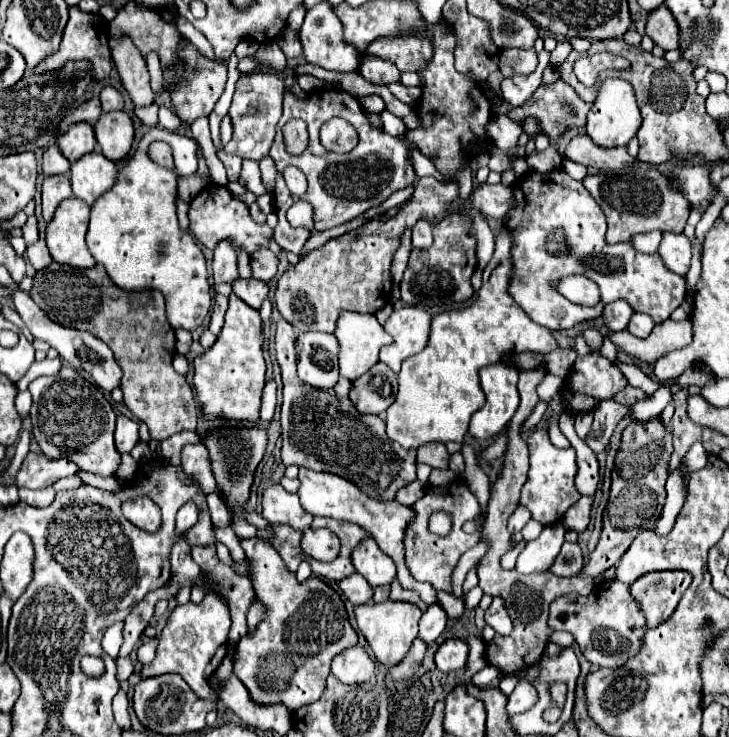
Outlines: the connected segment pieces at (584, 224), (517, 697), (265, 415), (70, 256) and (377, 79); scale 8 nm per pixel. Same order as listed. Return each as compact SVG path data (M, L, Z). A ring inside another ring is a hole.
M562 168L550 170L546 174L540 174L534 170L528 172L526 178L516 182L512 194L516 198L516 206L512 210L508 210L508 214L502 218L502 228L512 232L511 255L514 270L510 280L509 293L536 324L540 324L548 330L568 330L580 322L588 322L588 320L598 318L602 314L602 308L608 302L614 302L618 298L624 298L636 312L650 314L654 324L660 324L660 322L668 320L670 314L684 302L684 296L686 296L684 278L674 272L668 272L658 254L652 254L652 256L638 254L632 244L608 244L606 242L604 212L600 210L596 200L588 194L584 184L570 178ZM554 230L562 230L562 236L568 244L568 250L562 256L552 256L552 254L548 254L548 248L546 248L548 236ZM572 274L584 274L584 276L594 278L594 282L600 288L600 296L602 296L596 306L590 308L590 306L580 306L580 304L568 302L568 298L564 298L556 291L555 285L560 282L560 278L572 276Z
M520 682L508 696L508 712L526 712L538 702L538 692L532 684Z
M270 380L270 382L266 382L264 392L262 392L262 410L260 410L262 422L272 420L274 408L276 408L276 384L274 384L274 380Z
M78 198L60 202L56 218L46 226L46 244L56 262L74 268L92 268L96 264L84 242L88 218L90 206L86 202L80 202Z
M362 54L360 58L358 72L372 84L388 84L388 82L398 82L400 72L392 62L384 62L384 58L376 58L372 54Z

